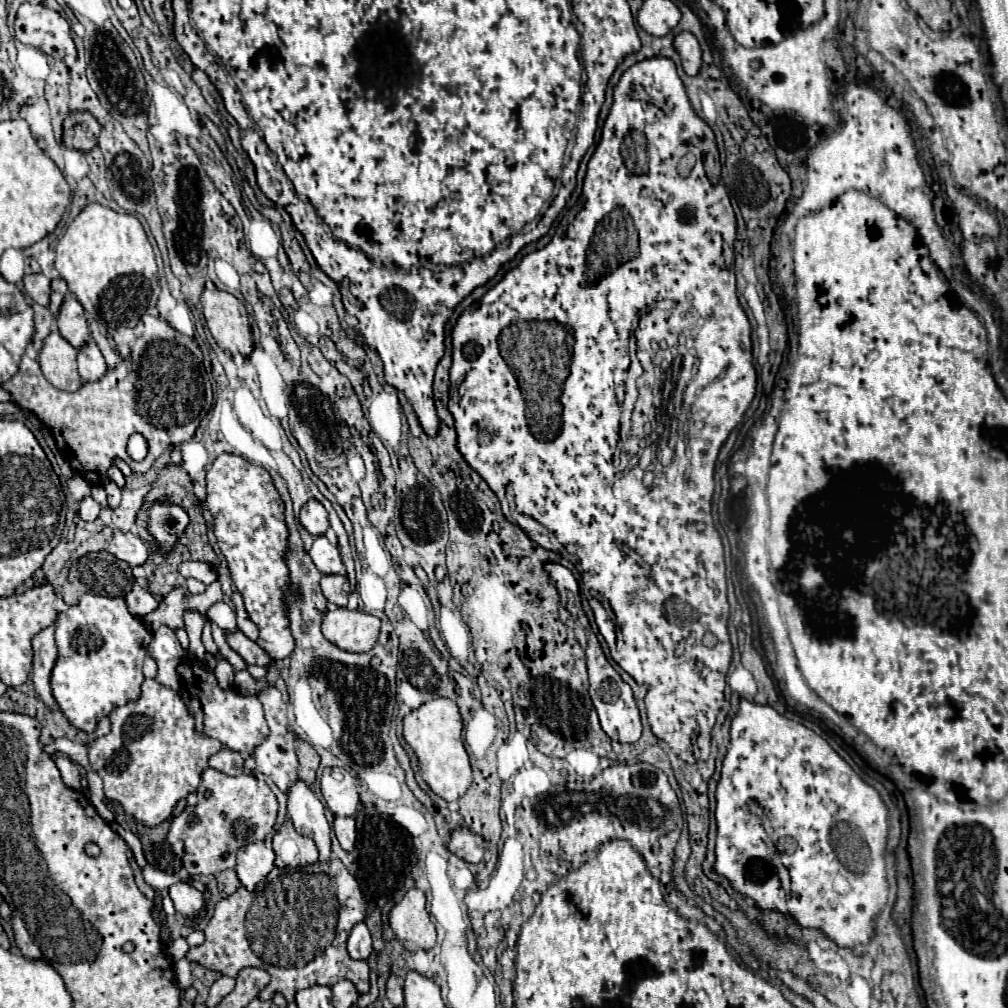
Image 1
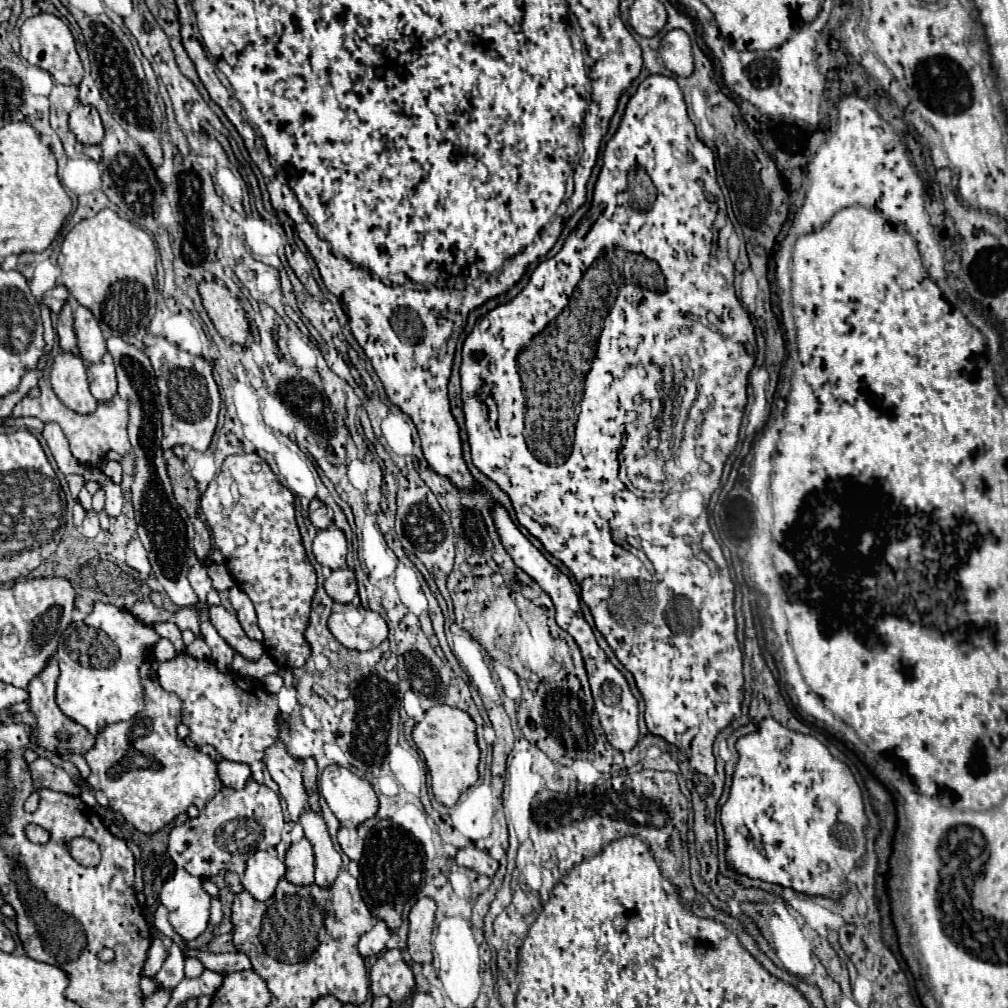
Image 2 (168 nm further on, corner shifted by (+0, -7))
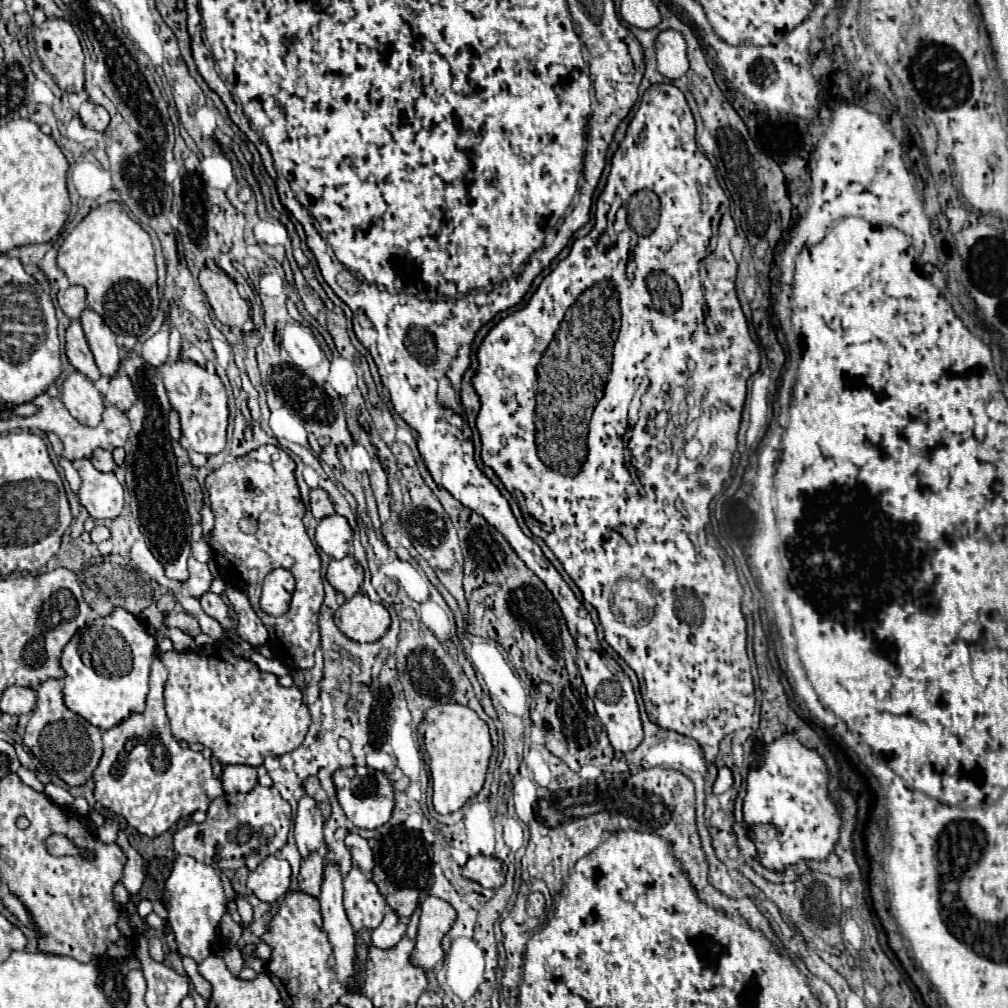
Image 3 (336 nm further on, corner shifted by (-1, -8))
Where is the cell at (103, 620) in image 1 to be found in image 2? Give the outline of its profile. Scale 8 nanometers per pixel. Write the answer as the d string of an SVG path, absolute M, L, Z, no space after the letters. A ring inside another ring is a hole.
M96 601L94 611L86 619L68 625L60 637L56 651L60 665L56 703L62 713L84 725L92 735L140 713L144 709L140 665L148 659L148 651L158 639L152 627L140 623L126 609Z

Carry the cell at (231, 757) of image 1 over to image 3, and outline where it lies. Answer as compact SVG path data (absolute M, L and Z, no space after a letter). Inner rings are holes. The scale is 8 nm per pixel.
M225 766L221 784L225 794L249 792L257 784L257 768L253 766Z

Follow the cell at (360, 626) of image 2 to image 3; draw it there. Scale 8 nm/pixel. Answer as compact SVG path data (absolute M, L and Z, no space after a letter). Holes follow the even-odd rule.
M357 592L353 598L345 600L343 606L339 606L335 612L335 624L355 642L375 642L389 630L391 618L383 604L371 602L367 594Z

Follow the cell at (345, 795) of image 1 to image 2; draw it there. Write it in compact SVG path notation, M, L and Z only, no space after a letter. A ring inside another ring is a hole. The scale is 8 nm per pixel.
M330 765L322 771L318 791L344 827L356 827L378 811L372 785L338 765Z

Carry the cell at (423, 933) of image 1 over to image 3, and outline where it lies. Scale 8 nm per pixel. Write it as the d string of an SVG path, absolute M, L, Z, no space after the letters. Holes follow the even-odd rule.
M427 896L421 904L421 920L417 932L417 944L411 954L411 962L423 970L433 970L445 958L441 948L443 936L451 930L457 912L441 898Z

